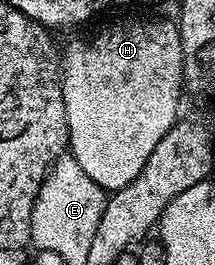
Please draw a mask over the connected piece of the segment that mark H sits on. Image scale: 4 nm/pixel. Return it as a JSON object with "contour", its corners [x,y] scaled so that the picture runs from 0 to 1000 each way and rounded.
{"contour":[[[628,72],[614,87],[535,87],[521,102],[479,102],[447,132],[409,147],[349,147],[284,192],[284,309],[293,317],[293,377],[302,381],[302,442],[312,445],[312,536],[321,577],[377,623],[395,653],[414,660],[484,713],[549,713],[600,698],[656,653],[693,577],[730,562],[730,532],[786,502],[786,487],[837,445],[833,370],[860,358],[860,317],[851,306],[851,189],[842,185],[842,140],[833,136],[833,91],[777,72]]]}

